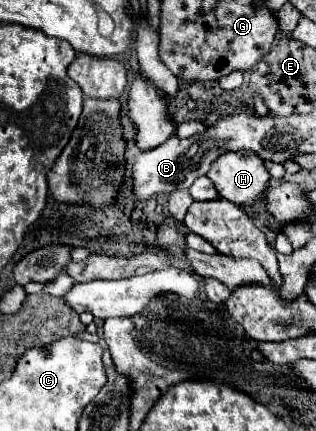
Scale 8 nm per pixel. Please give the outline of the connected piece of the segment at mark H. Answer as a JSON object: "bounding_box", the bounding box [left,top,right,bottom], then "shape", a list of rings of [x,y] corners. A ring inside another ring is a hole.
{"bounding_box":[207,150,271,204],"shape":[[[247,150],[217,158],[211,164],[207,178],[213,182],[221,198],[235,204],[255,204],[271,180],[263,160]]]}

